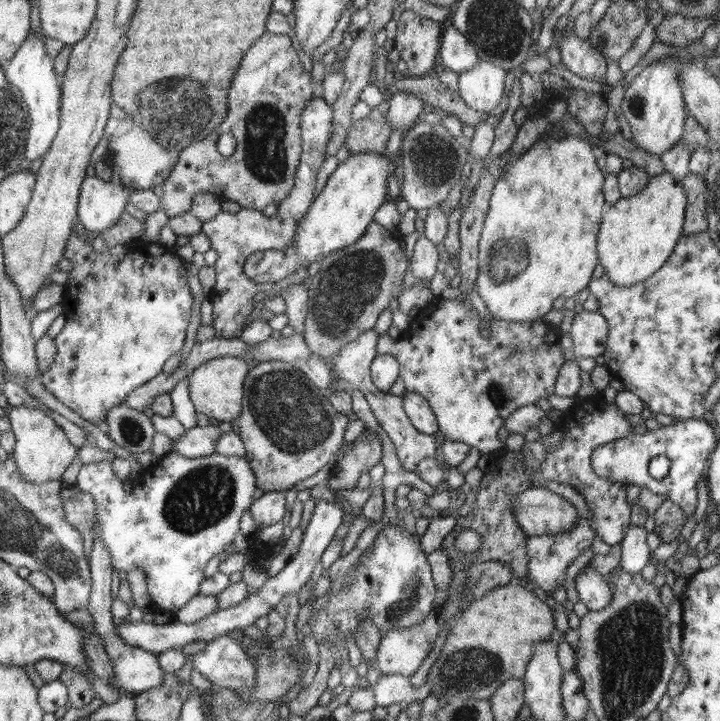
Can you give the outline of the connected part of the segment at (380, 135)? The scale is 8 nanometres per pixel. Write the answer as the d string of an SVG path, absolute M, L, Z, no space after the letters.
M387 96L368 116L353 121L345 143L350 155L361 152L383 153L391 134L391 128L386 120L389 109Z

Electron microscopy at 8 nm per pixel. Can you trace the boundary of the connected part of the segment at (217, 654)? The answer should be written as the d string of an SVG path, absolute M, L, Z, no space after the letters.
M226 634L207 642L204 650L193 654L191 663L212 684L235 690L239 696L247 696L254 688L255 659Z

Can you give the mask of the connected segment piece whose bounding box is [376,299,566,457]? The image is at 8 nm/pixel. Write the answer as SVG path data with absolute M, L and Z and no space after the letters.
M436 300L436 302L428 304L426 308L420 308L417 317L412 320L406 332L401 332L402 334L398 339L392 339L388 333L380 335L378 343L376 343L376 353L378 355L390 354L394 356L394 359L398 362L399 376L404 381L406 391L417 392L426 399L432 412L436 415L439 431L444 436L444 440L468 444L488 457L490 453L503 449L504 444L499 440L498 432L512 412L520 406L535 405L536 401L542 400L542 398L550 398L552 394L555 394L556 380L566 360L565 356L562 355L562 334L553 325L547 323L544 318L532 320L532 322L502 322L502 320L492 317L490 318L490 326L488 326L490 336L482 336L480 323L482 323L482 318L478 316L477 310L468 310L462 300Z

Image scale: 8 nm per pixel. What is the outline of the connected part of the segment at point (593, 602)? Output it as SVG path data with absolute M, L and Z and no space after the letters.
M592 564L584 567L575 580L574 586L578 596L589 611L602 610L611 601L612 589L608 585L606 576L600 575Z

